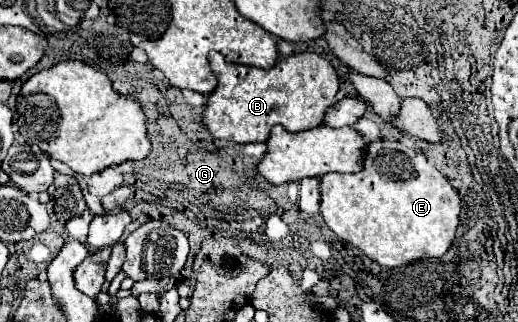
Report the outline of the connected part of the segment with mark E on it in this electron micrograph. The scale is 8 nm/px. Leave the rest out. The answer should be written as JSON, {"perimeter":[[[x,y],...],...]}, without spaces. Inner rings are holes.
{"perimeter":[[[400,141],[370,143],[366,147],[366,161],[360,173],[328,173],[320,179],[320,183],[320,213],[326,225],[338,237],[350,241],[382,267],[392,269],[408,265],[416,259],[442,257],[454,241],[462,209],[458,193],[448,183],[448,179],[426,159],[426,155],[410,149]],[[388,183],[402,183],[402,189],[390,189]],[[380,185],[388,185],[388,189],[382,189]]]}

